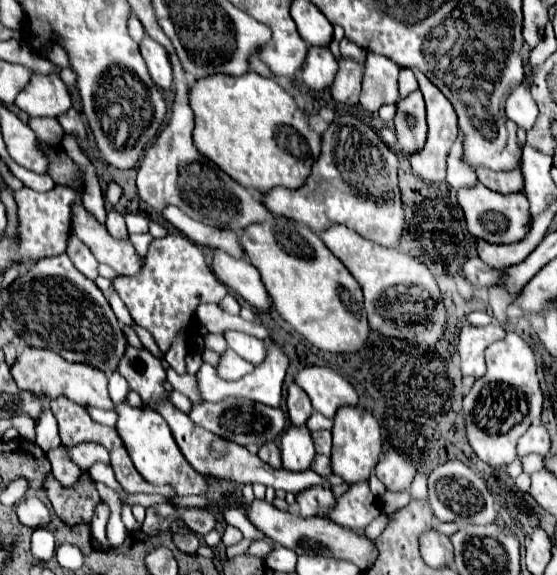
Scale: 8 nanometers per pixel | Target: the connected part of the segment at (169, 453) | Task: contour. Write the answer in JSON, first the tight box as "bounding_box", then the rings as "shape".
{"bounding_box":[117,402,207,496],"shape":[[[127,402],[117,406],[117,432],[123,438],[127,452],[135,464],[135,468],[143,474],[143,478],[147,478],[153,484],[171,484],[177,492],[177,496],[201,496],[207,494],[207,484],[203,480],[201,474],[197,474],[195,470],[191,470],[191,466],[187,466],[187,460],[183,458],[177,442],[173,440],[173,434],[167,426],[167,422],[155,412],[145,408],[133,408]]]}

